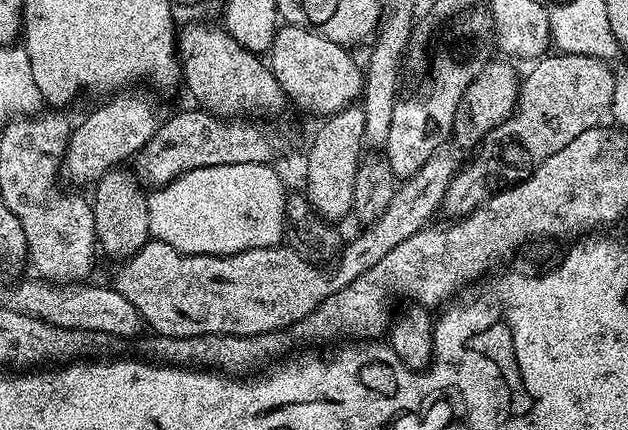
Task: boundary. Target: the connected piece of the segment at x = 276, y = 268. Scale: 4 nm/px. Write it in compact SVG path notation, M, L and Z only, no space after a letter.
M446 151L432 155L430 161L410 178L403 180L396 188L390 205L382 217L371 226L365 226L361 235L356 235L343 244L338 258L323 271L323 266L308 259L303 259L288 245L246 249L233 255L191 255L174 249L162 241L152 239L142 249L138 249L130 258L123 260L116 271L114 286L134 309L138 309L141 320L152 326L151 330L158 335L170 337L194 337L195 335L261 335L271 331L281 331L305 319L326 297L350 285L366 269L373 268L382 261L395 245L400 245L408 237L429 224L429 219L441 206L442 199L456 174L458 162Z

